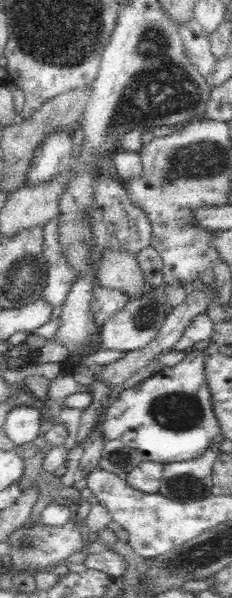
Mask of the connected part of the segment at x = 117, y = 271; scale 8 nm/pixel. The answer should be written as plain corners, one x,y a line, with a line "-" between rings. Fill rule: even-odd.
116,249
102,252
96,277
100,290
120,290
130,297
142,296
154,288
145,282
136,255

